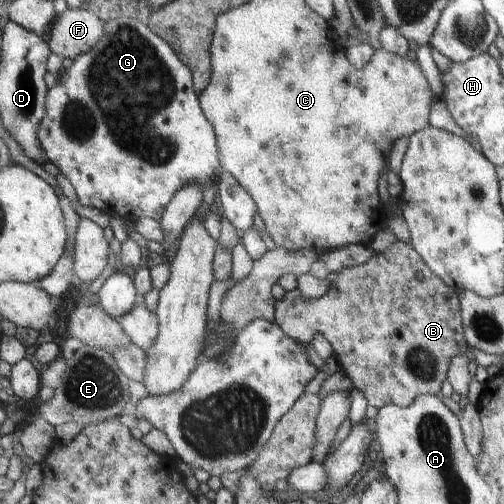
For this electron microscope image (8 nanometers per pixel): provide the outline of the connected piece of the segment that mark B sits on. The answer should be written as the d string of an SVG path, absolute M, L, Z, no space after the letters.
M396 241L386 252L376 253L372 259L362 265L347 267L338 272L338 278L332 282L329 291L320 298L305 298L298 289L286 291L284 296L274 301L275 320L277 325L289 336L300 340L301 344L309 344L314 334L322 334L332 345L333 356L339 363L340 371L350 377L354 388L358 388L366 397L369 404L382 408L383 406L396 405L399 407L409 407L413 400L420 395L440 394L442 382L447 378L450 359L455 354L466 353L468 344L464 334L464 327L461 319L458 292L449 287L440 277L430 270L430 267L422 260L422 257L412 248L412 245L402 241Z

